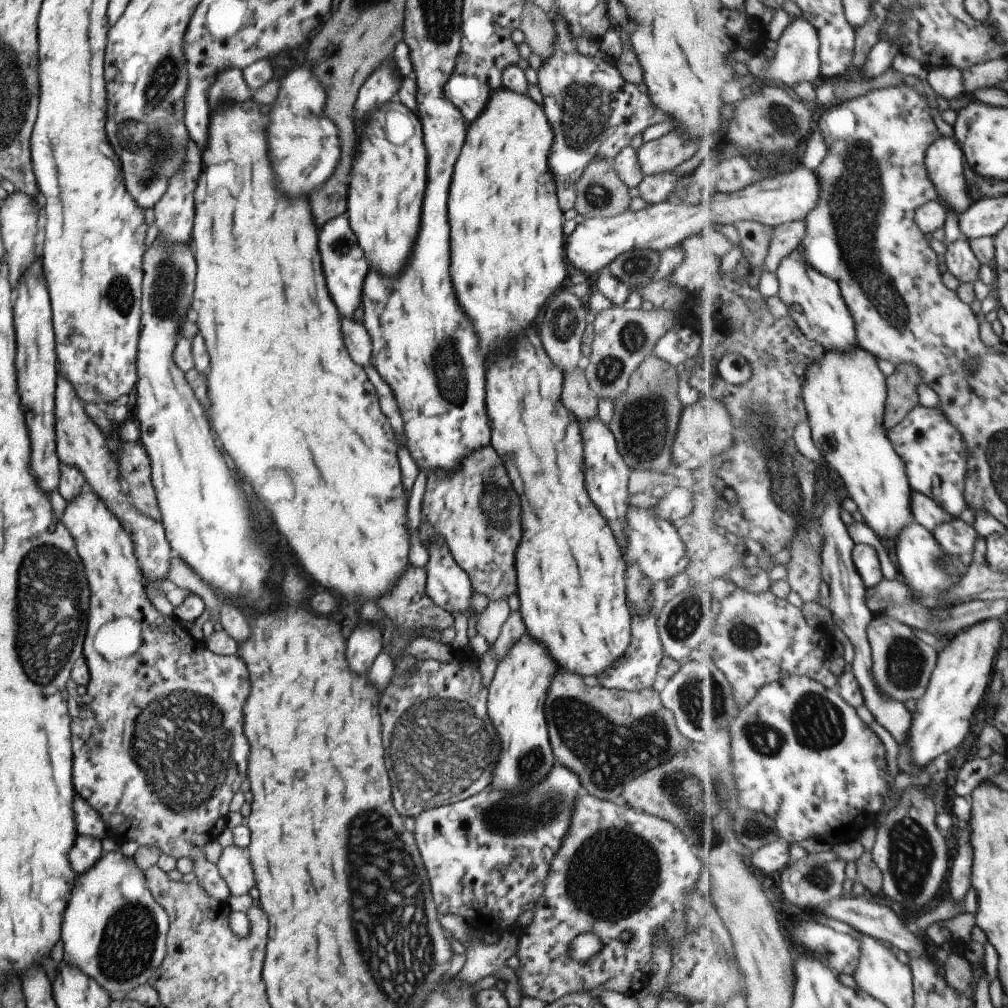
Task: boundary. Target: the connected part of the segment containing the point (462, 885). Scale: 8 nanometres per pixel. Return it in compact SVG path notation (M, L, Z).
M554 763L550 776L546 776L544 782L538 782L528 792L511 793L502 790L499 793L494 786L489 785L468 799L420 812L415 818L412 834L426 868L438 912L478 918L482 902L482 910L496 910L495 932L505 935L505 930L517 929L518 916L534 908L544 894L544 880L548 876L554 854L560 850L562 840L570 830L572 808L581 791L578 774L562 764Z

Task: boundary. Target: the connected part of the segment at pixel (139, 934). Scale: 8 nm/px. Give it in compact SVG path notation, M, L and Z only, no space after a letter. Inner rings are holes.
M120 849L104 852L72 886L62 920L64 958L92 976L111 996L144 986L166 958L168 914L146 886L145 872Z

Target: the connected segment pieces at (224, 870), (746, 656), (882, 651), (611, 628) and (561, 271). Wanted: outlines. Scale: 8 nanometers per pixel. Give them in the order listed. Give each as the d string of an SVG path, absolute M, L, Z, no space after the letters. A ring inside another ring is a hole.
M240 846L224 847L220 860L216 862L220 876L228 886L230 897L239 898L249 894L254 886L254 872L250 868L247 848Z
M733 589L728 598L722 601L723 609L718 618L716 637L707 637L704 640L700 656L713 659L717 666L729 676L734 686L736 700L742 709L750 706L750 702L768 685L792 676L808 676L818 680L827 688L836 688L840 685L840 677L832 670L828 670L828 654L822 648L822 636L804 616L804 610L794 606L786 599L780 599L774 592L763 590L762 594L750 590Z
M884 614L876 616L869 628L874 656L874 676L884 694L898 702L922 699L931 687L933 674L939 665L937 647L927 643L908 624Z
M528 328L522 334L522 338L518 338L508 350L504 350L502 354L494 354L488 360L488 372L486 372L486 412L488 412L488 418L490 418L492 446L500 454L500 458L504 460L504 466L506 466L510 478L512 478L514 490L520 494L520 500L522 500L522 540L520 540L518 550L516 550L516 573L518 582L517 593L520 599L519 612L524 622L526 633L550 650L550 656L554 658L554 662L556 662L560 669L570 672L571 675L577 674L583 679L593 682L596 680L596 676L604 674L604 670L612 668L618 658L624 658L624 654L627 652L626 648L630 646L632 616L629 612L630 608L627 605L625 596L626 561L623 560L620 546L616 542L616 536L612 534L606 518L600 514L600 510L588 498L586 484L584 484L584 456L582 456L584 448L582 448L580 424L560 402L563 382L562 370L544 352L544 346L540 342L538 332Z
M504 87L498 88L496 92L492 92L488 106L485 107L481 115L472 124L469 124L467 130L466 142L464 142L460 156L458 156L454 166L450 198L448 198L448 206L450 206L448 208L448 212L450 212L450 236L452 236L452 266L450 266L450 274L452 274L452 282L454 282L456 294L458 294L458 302L462 304L464 312L468 314L468 318L474 322L478 340L480 340L480 348L488 356L492 350L498 352L498 350L506 348L510 338L516 338L522 330L526 330L528 326L534 324L534 320L538 318L538 312L544 308L548 296L554 294L558 288L562 287L567 276L572 274L572 270L567 267L566 260L564 260L564 244L567 243L567 238L563 232L563 213L560 209L558 198L556 198L556 184L554 184L552 172L548 168L548 154L550 154L552 144L554 144L554 132L550 128L542 104L536 104L527 94L516 94L516 92L510 92Z

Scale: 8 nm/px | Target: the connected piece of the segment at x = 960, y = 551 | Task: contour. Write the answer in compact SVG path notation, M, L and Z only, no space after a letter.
M956 518L948 524L942 524L935 531L942 548L952 556L961 556L963 562L971 564L974 559L981 535L974 525L968 524L962 518Z

